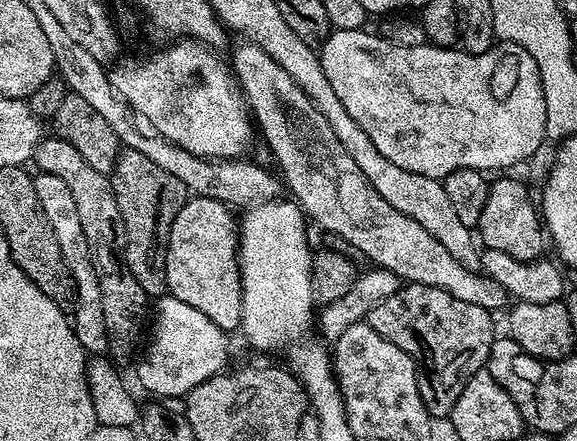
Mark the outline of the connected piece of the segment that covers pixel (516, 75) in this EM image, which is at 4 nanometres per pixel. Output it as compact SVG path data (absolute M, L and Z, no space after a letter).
M364 28L359 29L333 29L326 41L319 46L319 56L323 75L327 75L327 83L331 83L332 90L339 97L339 103L351 115L355 121L367 133L367 139L383 155L383 159L391 159L395 167L403 167L403 171L415 171L415 175L427 175L443 179L451 171L456 169L501 169L497 171L509 171L512 165L525 161L541 144L547 141L545 136L545 124L547 123L547 107L543 95L543 83L539 75L539 67L535 59L523 47L519 47L513 41L502 41L494 43L486 53L467 53L460 47L444 49L438 45L428 43L408 43L409 45L392 45L390 38L385 35L378 35L376 32L365 33Z

